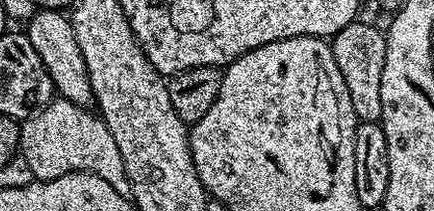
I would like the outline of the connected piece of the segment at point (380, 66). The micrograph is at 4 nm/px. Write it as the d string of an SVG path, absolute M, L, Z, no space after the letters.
M356 19L330 38L329 44L337 63L337 71L341 71L341 79L345 79L345 91L349 91L349 100L353 102L356 118L359 121L382 122L381 71L385 71L387 50L384 30L375 25L366 25L363 19Z

